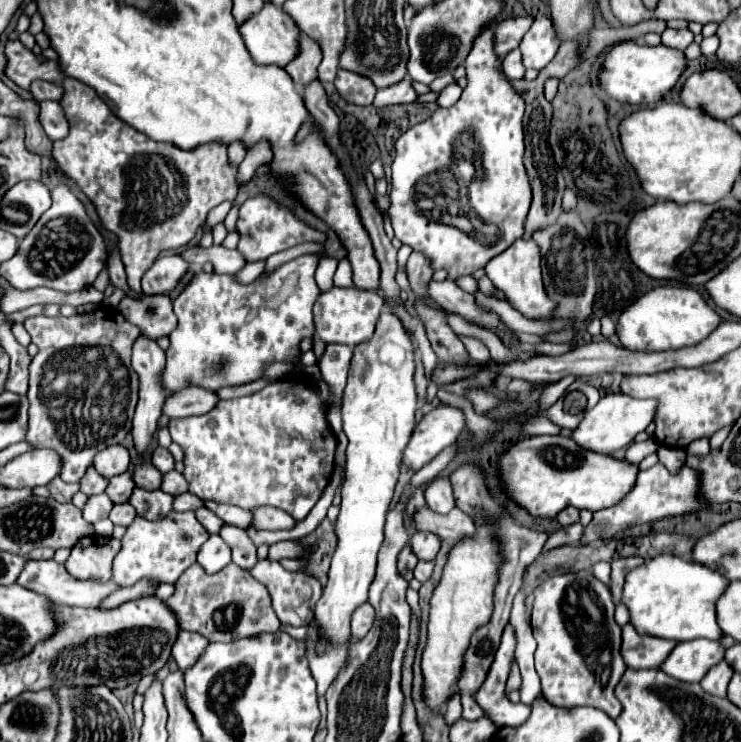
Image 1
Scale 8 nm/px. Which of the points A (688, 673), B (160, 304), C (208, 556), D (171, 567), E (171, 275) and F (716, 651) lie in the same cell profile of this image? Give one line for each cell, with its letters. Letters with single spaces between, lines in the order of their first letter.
A F
B
C
D
E

